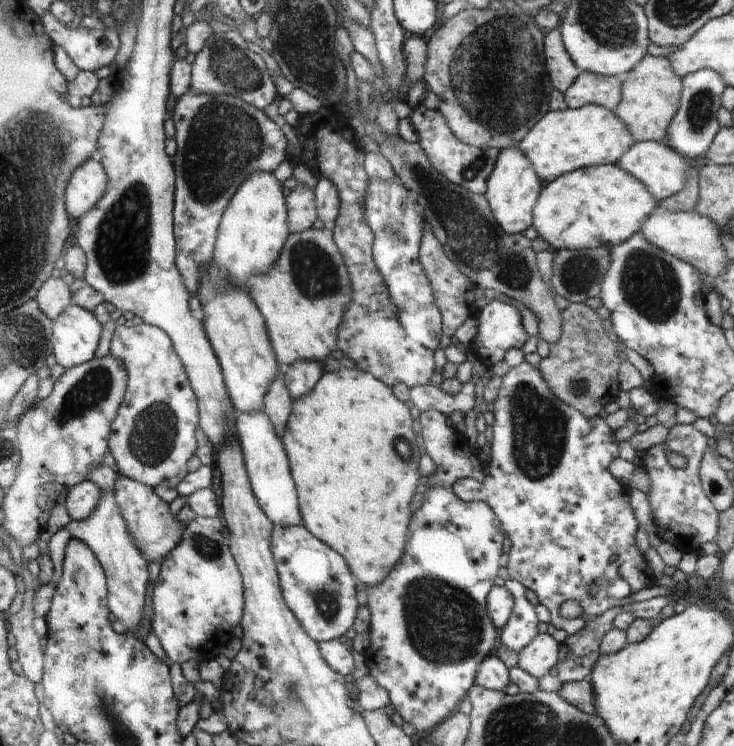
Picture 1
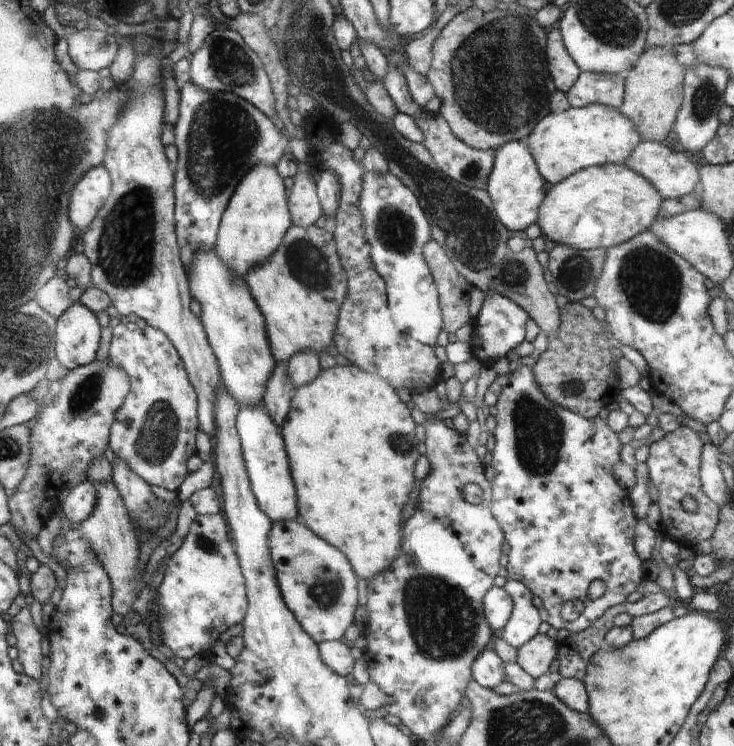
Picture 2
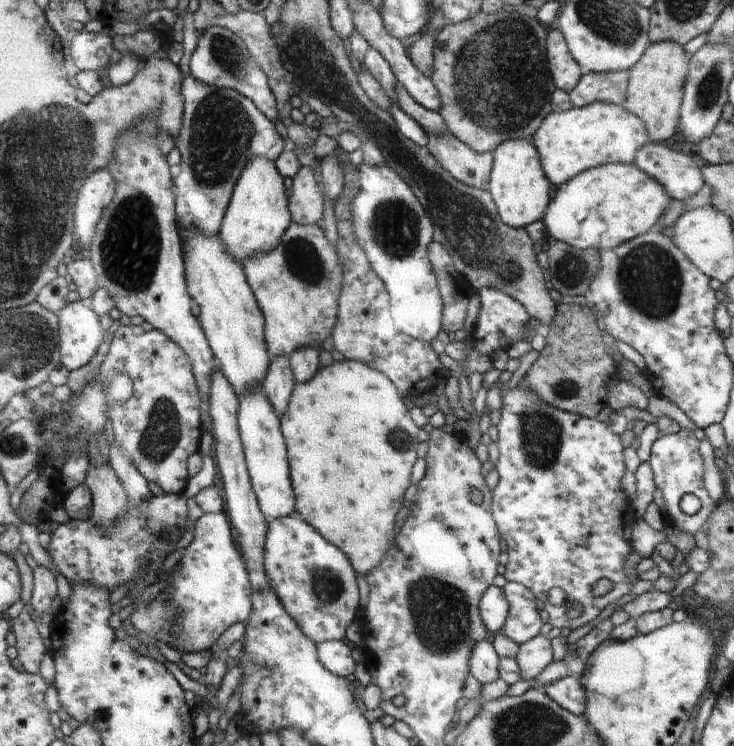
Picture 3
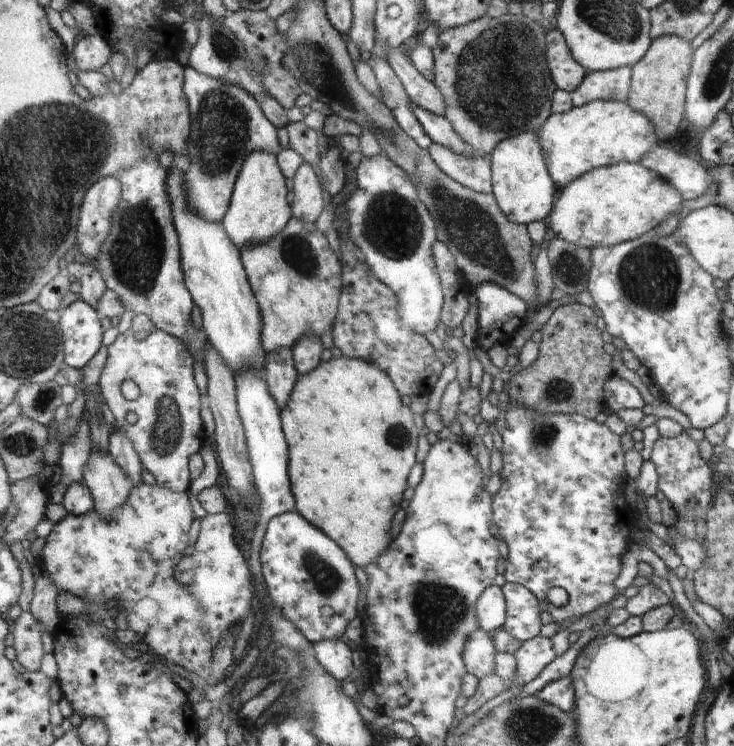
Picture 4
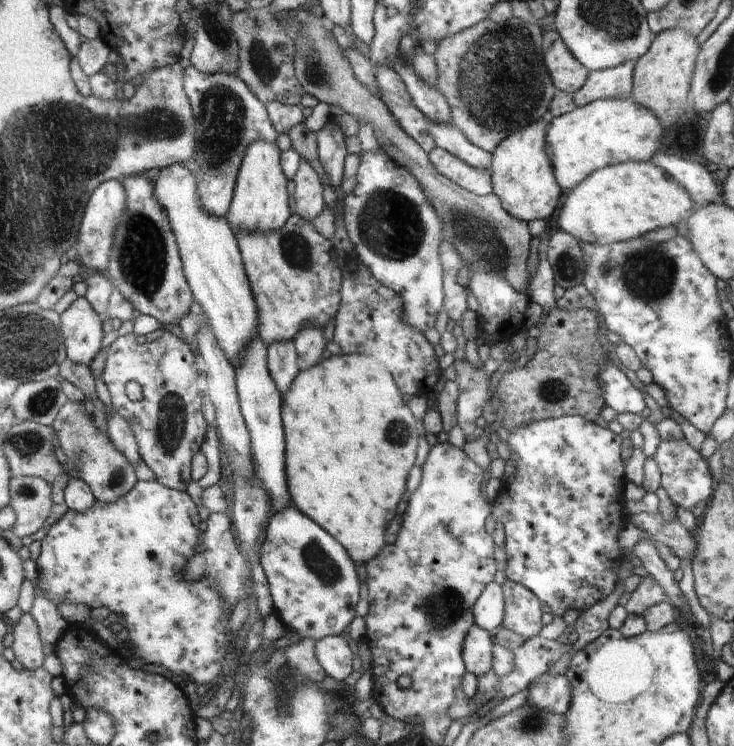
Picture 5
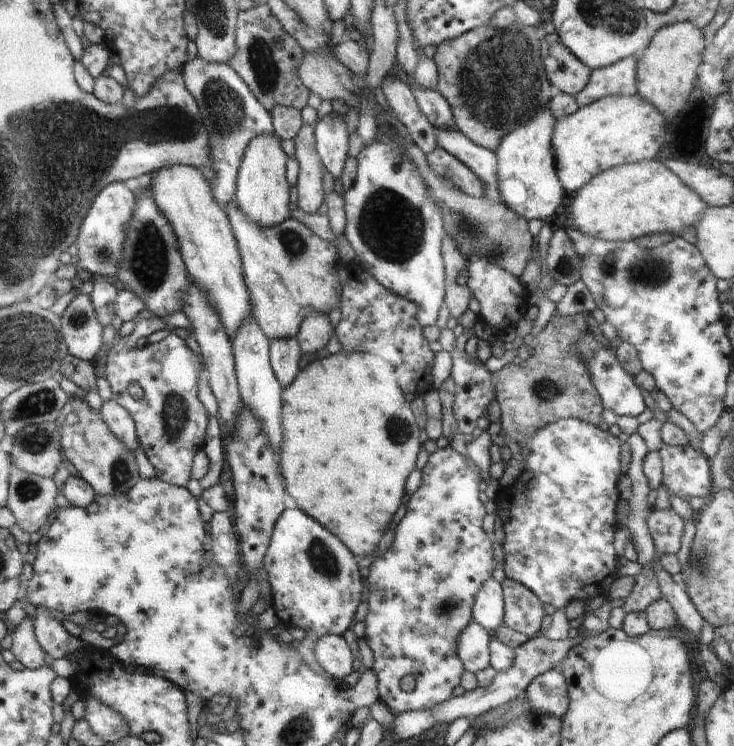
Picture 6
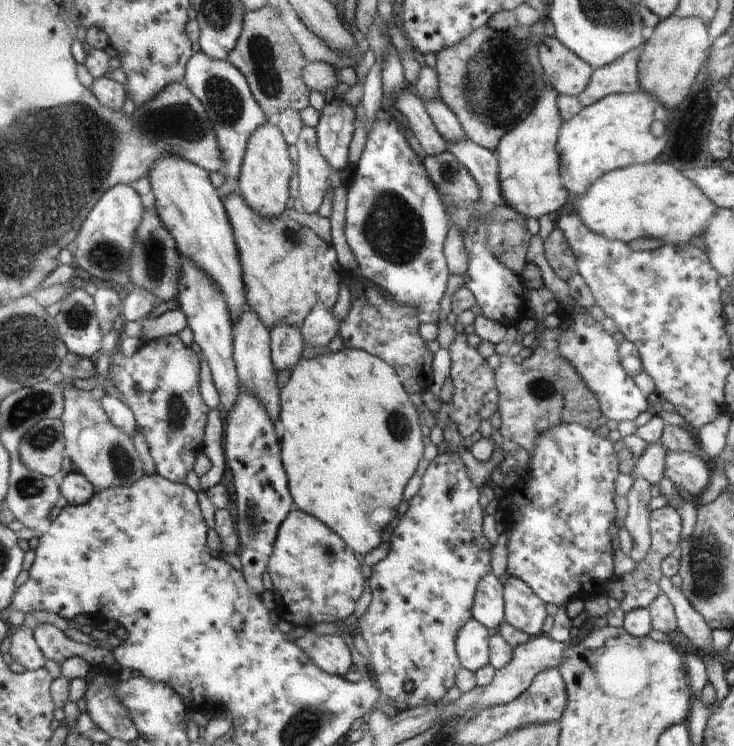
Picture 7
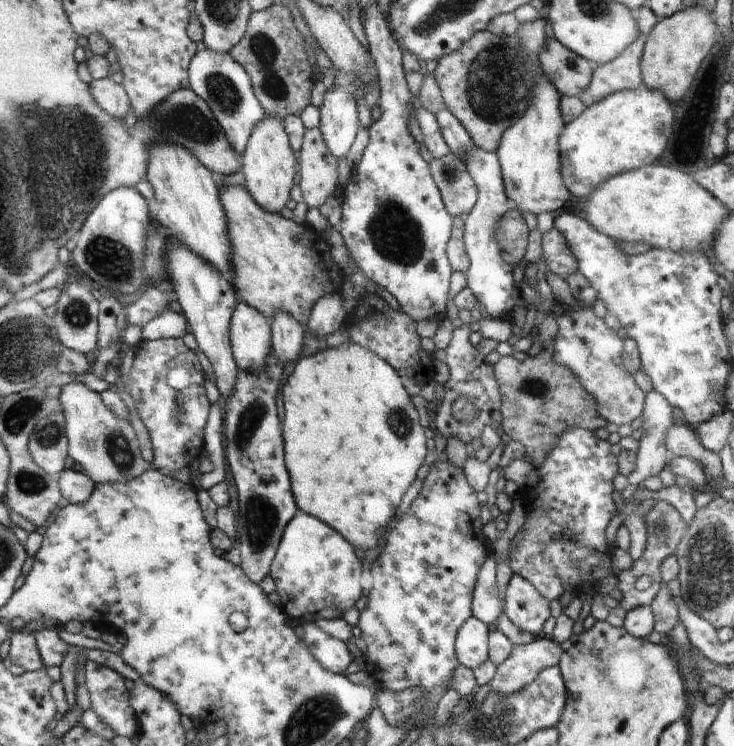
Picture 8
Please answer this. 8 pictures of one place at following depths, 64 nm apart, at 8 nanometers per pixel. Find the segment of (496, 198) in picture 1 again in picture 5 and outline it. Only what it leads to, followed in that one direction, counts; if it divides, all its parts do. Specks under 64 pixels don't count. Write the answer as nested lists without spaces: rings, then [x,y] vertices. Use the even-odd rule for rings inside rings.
[[[551,117],[534,121],[528,128],[506,137],[494,149],[492,155],[492,193],[498,196],[506,212],[527,223],[536,218],[550,218],[558,206],[560,196],[563,196],[563,190],[558,188],[559,183],[553,173],[553,163],[547,151],[550,119]]]

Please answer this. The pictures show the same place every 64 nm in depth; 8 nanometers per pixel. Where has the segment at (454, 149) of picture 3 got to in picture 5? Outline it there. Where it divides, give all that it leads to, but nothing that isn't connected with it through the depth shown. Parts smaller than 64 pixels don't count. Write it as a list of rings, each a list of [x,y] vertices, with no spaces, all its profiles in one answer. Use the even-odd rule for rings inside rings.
[[[435,146],[434,150],[429,152],[429,159],[442,176],[449,178],[462,189],[478,196],[489,195],[493,192],[492,174],[490,172],[473,167],[450,151]]]

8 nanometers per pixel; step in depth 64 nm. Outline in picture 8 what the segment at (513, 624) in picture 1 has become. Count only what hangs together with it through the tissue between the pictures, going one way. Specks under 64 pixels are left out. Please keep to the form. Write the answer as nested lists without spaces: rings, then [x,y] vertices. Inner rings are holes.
[[[521,574],[511,576],[503,610],[512,624],[536,637],[540,636],[542,626],[550,616],[548,604],[550,600]]]

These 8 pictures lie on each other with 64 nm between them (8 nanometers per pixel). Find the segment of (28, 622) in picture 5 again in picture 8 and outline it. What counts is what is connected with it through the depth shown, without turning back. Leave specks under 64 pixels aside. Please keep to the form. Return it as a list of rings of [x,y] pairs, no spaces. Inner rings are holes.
[[[13,631],[10,656],[14,664],[20,665],[26,672],[46,668],[45,660],[39,649],[37,635],[30,632]]]

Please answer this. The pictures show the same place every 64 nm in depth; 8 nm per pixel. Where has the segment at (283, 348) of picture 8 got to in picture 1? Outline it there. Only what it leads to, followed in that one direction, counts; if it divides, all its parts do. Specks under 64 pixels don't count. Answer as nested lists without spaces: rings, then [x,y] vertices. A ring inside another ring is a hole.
[[[281,366],[280,380],[270,388],[266,396],[263,411],[269,415],[274,430],[280,438],[284,438],[284,432],[288,426],[290,413],[292,412],[292,398],[285,383],[285,366]]]

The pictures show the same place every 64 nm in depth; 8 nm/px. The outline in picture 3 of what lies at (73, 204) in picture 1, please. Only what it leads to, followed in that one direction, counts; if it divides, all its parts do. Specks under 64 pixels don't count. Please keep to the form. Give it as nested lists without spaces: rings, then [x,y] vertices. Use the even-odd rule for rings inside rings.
[[[98,172],[86,182],[86,186],[80,192],[76,210],[76,226],[80,236],[78,239],[82,240],[82,244],[89,250],[98,234],[104,212],[114,202],[116,190],[116,178],[110,176],[110,172]]]

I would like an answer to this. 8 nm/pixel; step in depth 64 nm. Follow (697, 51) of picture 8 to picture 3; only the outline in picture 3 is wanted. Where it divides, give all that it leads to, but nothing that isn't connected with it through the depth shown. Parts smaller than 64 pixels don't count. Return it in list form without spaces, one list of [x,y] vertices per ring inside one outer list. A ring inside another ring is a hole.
[[[658,41],[650,43],[641,60],[628,70],[628,96],[621,106],[642,118],[654,143],[666,142],[678,131],[685,82],[689,76],[688,60],[684,46],[672,41]]]

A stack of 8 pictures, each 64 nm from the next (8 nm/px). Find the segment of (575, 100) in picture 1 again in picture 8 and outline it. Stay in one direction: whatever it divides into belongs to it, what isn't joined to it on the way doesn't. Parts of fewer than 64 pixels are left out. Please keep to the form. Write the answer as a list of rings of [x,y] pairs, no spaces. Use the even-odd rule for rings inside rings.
[[[638,36],[620,57],[608,64],[596,65],[593,69],[592,84],[579,94],[586,107],[604,101],[609,94],[637,89],[644,83],[641,60],[644,56],[646,37]]]

